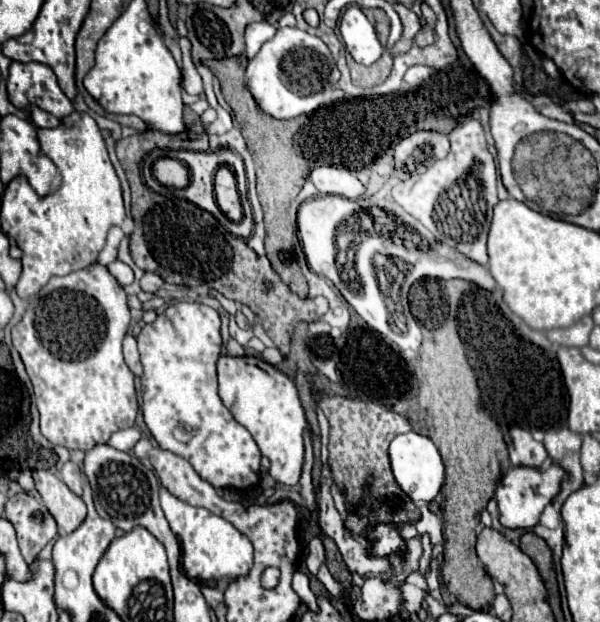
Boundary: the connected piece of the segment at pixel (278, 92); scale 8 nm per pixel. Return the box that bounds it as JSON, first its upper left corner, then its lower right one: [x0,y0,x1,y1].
[246,27,338,119]

